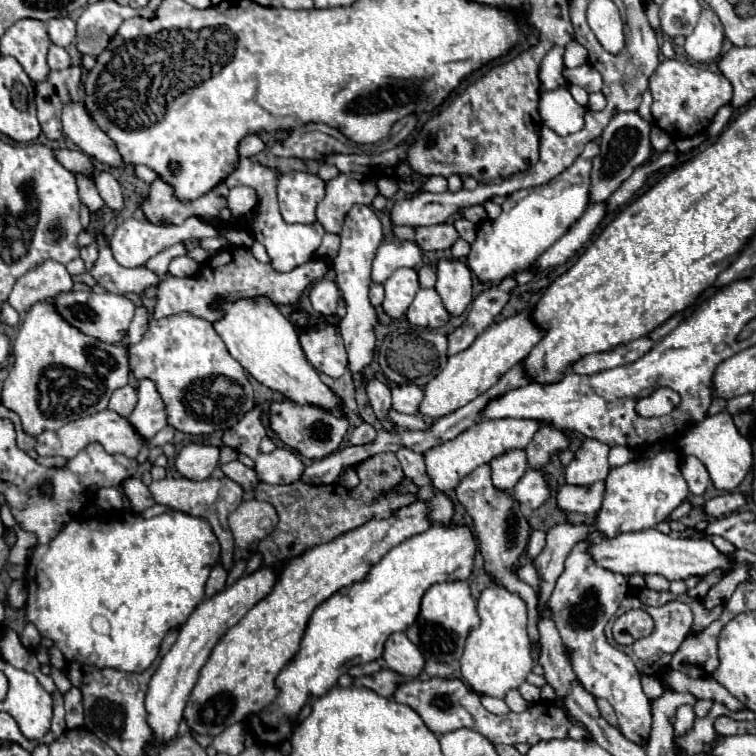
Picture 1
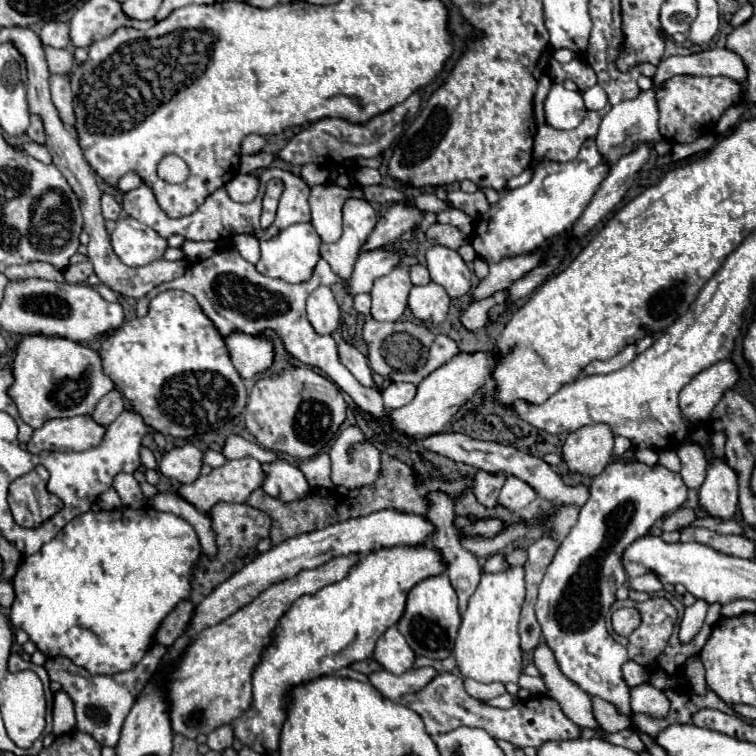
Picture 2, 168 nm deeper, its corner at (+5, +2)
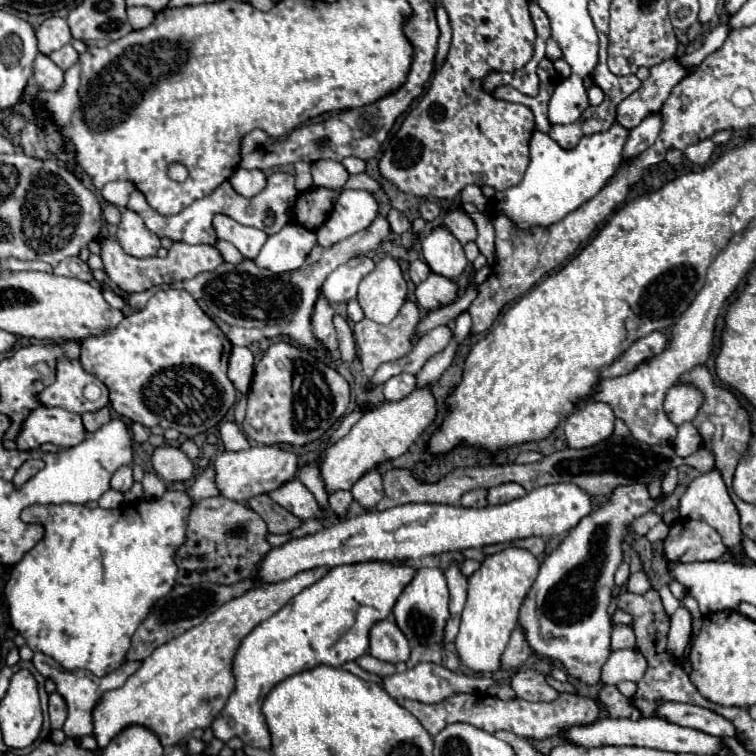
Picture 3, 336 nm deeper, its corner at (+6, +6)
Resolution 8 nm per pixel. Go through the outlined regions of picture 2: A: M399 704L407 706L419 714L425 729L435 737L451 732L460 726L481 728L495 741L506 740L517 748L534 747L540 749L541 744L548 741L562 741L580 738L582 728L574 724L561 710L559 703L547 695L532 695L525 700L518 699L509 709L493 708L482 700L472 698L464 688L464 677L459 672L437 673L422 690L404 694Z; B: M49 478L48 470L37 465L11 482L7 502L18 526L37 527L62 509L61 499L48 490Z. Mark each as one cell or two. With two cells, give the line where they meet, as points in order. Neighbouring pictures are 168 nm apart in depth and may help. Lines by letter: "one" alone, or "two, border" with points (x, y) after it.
A: one
B: one

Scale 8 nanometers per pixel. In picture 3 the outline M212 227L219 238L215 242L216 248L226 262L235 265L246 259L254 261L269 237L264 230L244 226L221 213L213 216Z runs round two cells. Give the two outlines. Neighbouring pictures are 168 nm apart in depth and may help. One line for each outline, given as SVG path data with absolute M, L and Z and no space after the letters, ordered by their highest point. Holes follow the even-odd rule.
M221 213L213 216L212 227L214 227L219 240L233 244L241 252L241 255L252 261L261 252L262 246L269 237L264 230L244 226L229 216L221 215Z
M218 239L217 242L215 242L215 246L220 250L220 253L222 253L224 260L230 264L238 265L246 260L246 257L241 255L241 252L239 252L233 244L225 242L225 240Z

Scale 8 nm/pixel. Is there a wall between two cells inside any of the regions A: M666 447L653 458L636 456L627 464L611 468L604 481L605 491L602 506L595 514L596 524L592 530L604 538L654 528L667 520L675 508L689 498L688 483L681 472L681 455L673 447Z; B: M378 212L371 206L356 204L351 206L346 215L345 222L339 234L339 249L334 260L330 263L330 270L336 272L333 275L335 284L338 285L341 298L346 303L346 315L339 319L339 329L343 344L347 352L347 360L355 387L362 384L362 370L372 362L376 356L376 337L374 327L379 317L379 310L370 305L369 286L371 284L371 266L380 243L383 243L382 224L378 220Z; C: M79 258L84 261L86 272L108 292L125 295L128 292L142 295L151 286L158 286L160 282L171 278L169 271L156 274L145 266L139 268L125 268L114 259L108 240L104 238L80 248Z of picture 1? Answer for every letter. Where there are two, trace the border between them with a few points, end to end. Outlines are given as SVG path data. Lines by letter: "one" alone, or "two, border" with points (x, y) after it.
A: one
B: one
C: two, border (96, 242), (97, 257), (89, 272)

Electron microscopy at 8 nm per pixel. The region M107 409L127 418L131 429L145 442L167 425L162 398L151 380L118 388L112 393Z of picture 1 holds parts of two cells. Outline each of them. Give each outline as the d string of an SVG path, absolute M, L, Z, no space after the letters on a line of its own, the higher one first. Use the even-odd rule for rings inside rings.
M142 380L136 384L136 389L138 402L127 417L127 422L130 423L131 429L134 429L135 433L146 442L166 427L166 411L158 390L155 390L154 382Z
M130 383L122 388L118 388L112 393L107 409L120 414L123 418L130 416L132 410L138 402L137 389Z

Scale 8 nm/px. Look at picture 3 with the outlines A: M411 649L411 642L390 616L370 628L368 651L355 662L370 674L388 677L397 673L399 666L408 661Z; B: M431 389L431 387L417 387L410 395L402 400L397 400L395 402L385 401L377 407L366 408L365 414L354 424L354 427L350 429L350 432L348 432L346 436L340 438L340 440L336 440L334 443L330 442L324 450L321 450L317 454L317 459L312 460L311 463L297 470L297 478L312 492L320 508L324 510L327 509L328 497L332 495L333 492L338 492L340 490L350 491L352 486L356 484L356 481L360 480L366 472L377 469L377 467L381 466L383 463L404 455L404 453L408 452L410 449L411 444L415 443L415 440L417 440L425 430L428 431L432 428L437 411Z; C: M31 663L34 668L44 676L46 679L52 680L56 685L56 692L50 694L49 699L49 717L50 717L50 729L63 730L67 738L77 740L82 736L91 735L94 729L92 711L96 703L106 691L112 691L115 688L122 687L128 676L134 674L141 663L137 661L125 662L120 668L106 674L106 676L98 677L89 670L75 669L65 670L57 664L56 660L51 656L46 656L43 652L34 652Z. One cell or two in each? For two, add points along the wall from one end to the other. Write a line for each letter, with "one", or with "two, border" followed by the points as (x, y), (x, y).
A: two, border (367, 653), (383, 660), (398, 666)
B: two, border (317, 458), (323, 488), (329, 494)
C: two, border (56, 690), (65, 701), (67, 709), (62, 728)

